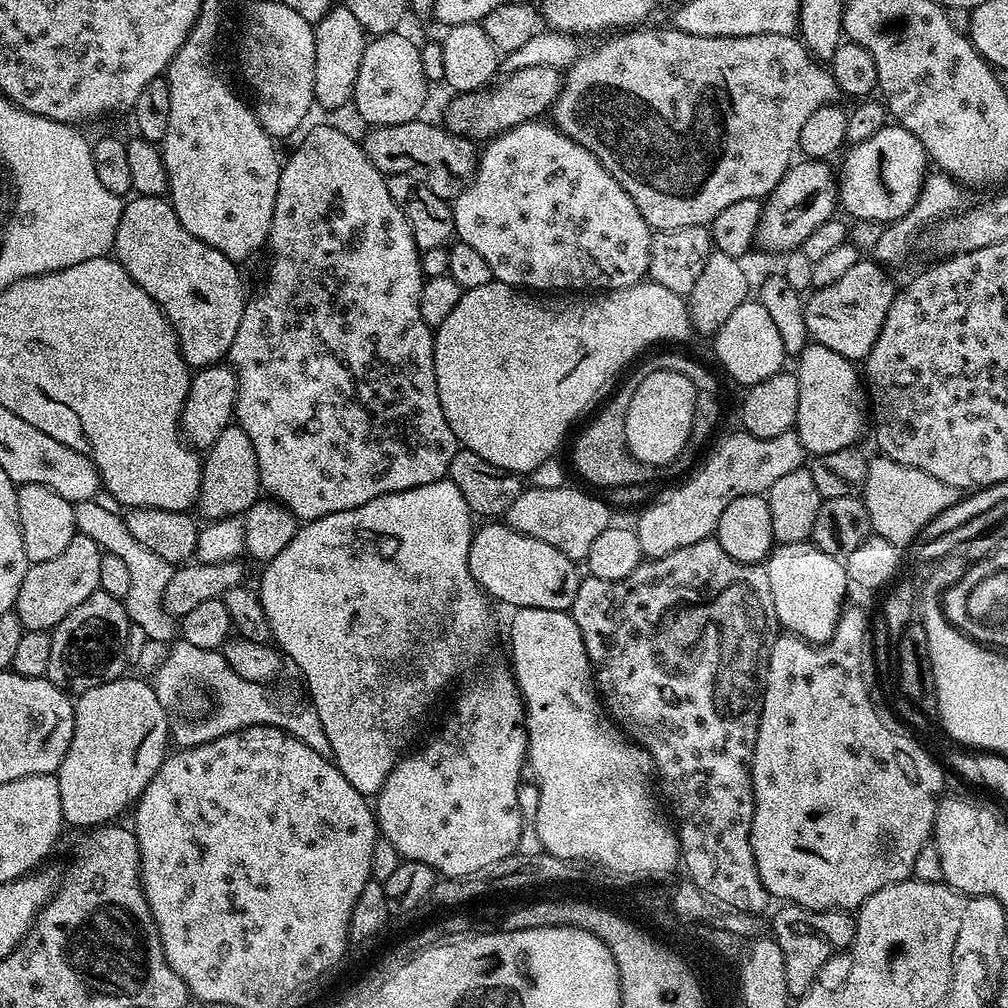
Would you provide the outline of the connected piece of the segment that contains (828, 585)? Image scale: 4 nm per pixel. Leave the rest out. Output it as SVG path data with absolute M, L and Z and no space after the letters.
M776 544L767 561L768 577L770 578L770 594L774 594L774 610L779 627L785 633L801 636L810 644L824 644L834 634L840 614L846 607L844 599L848 596L850 581L847 567L837 557L818 550L815 544Z

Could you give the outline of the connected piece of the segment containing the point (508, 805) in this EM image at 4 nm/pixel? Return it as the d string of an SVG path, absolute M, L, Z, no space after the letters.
M507 667L496 668L493 672L485 674L481 680L473 682L469 688L460 692L452 713L444 720L444 725L437 730L436 736L432 736L417 752L409 756L401 755L396 765L390 770L386 782L374 797L374 815L379 835L394 848L400 858L422 862L430 866L444 878L453 876L464 876L477 873L486 866L494 866L500 860L513 855L517 851L520 842L520 835L526 825L525 818L520 813L518 806L518 794L522 785L520 775L526 772L526 761L528 758L528 729L524 726L524 699L520 696L520 687L516 685L516 678Z

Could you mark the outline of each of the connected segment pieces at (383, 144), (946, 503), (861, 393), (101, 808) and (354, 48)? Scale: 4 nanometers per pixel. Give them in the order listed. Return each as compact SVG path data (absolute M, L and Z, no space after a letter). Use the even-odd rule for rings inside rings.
M424 118L394 126L378 124L369 127L368 133L362 136L362 147L370 162L380 172L388 176L415 176L421 184L434 190L438 198L452 202L476 177L478 148L469 137L449 132L447 127L437 124L427 124Z
M876 454L876 457L873 455L868 461L862 499L870 514L872 532L877 536L886 538L891 544L905 546L904 544L910 543L912 539L916 540L921 535L923 528L936 515L942 514L948 507L956 504L958 490L954 486L946 486L946 482L938 482L938 478L926 474L926 470L918 470L914 466L902 466L898 462L894 462L889 456Z
M815 342L809 343L796 358L798 370L798 414L795 432L805 453L812 456L853 447L868 414L868 399L853 361ZM856 368L856 370L855 370ZM860 383L860 386L858 384Z
M147 679L111 680L94 690L79 693L74 700L74 738L70 738L70 750L62 758L60 769L54 773L58 782L58 794L62 794L62 814L65 825L91 830L115 821L124 811L139 800L146 786L158 774L165 756L170 752L170 724L168 711L160 701L156 689Z
M334 6L324 15L315 27L316 35L316 90L315 103L349 103L356 89L356 71L362 66L362 54L366 43L366 33L362 22L350 14L343 6Z

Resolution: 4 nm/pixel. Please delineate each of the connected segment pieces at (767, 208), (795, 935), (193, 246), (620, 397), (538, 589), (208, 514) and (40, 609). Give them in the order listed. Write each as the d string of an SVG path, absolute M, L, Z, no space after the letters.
M807 158L801 161L801 164L796 162L789 167L788 173L780 179L778 186L774 186L774 190L763 201L760 210L760 225L756 228L754 240L759 247L761 244L768 252L787 254L799 249L806 242L806 238L810 238L810 234L814 234L814 230L822 226L822 222L833 219L835 212L832 211L837 211L838 176L834 168L831 168L831 163Z
M789 904L779 905L772 924L770 920L770 932L776 944L782 950L786 962L786 990L789 997L799 998L810 990L810 986L818 978L820 968L826 966L826 962L847 949L856 936L856 918L851 911L814 910L806 906Z
M133 195L125 203L116 231L114 256L126 274L158 302L172 323L189 369L209 368L227 357L246 303L237 261L194 238L178 222L178 214L164 196Z
M616 388L607 400L608 405L581 430L580 437L572 448L572 464L576 467L577 474L603 490L631 484L647 485L650 480L658 479L661 469L655 464L644 464L634 459L626 438L620 440L620 416L626 418L624 392Z
M484 522L475 529L470 542L468 565L474 582L484 589L493 601L501 600L504 604L512 604L513 609L537 608L538 610L558 610L567 612L572 607L578 594L578 586L582 579L577 561L566 558L562 550L554 550L547 542L538 542L538 538L530 538L518 530L514 530L506 522Z
M233 422L222 434L218 434L218 442L207 449L200 470L199 515L205 521L221 520L227 516L240 516L255 500L261 499L260 475L258 474L258 458L254 454L246 430Z
M78 534L70 542L70 546L66 546L66 550L58 554L58 558L29 564L14 605L14 613L22 628L47 632L55 628L58 622L62 622L62 618L66 618L66 614L70 614L74 606L86 602L86 598L90 598L90 594L99 589L103 557L104 552L100 544L94 542L94 538Z

